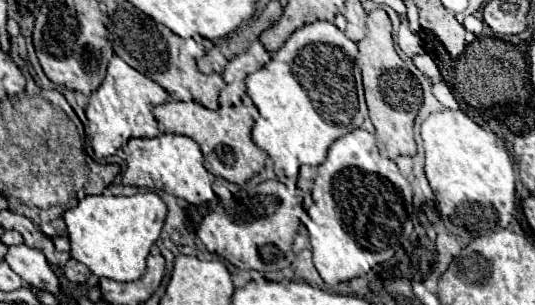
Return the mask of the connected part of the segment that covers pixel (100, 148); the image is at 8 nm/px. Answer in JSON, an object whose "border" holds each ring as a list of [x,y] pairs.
{"border":[[[114,55],[108,63],[108,71],[102,85],[90,95],[86,107],[94,155],[98,159],[110,157],[132,137],[156,137],[160,129],[158,129],[158,121],[152,115],[152,109],[160,103],[166,103],[168,97],[170,95],[158,83],[138,73],[128,63],[124,63],[118,55]]]}

